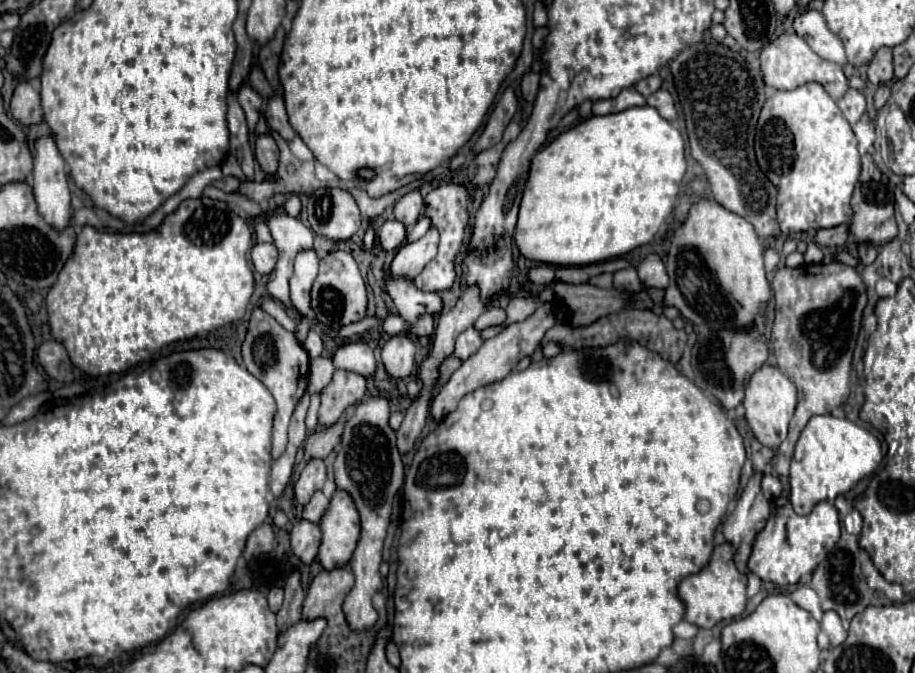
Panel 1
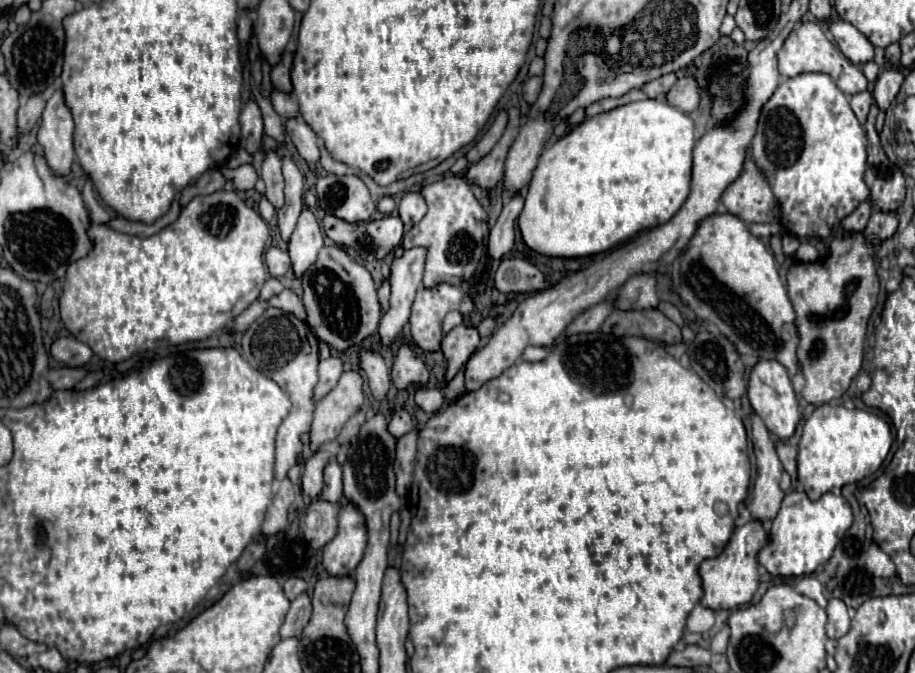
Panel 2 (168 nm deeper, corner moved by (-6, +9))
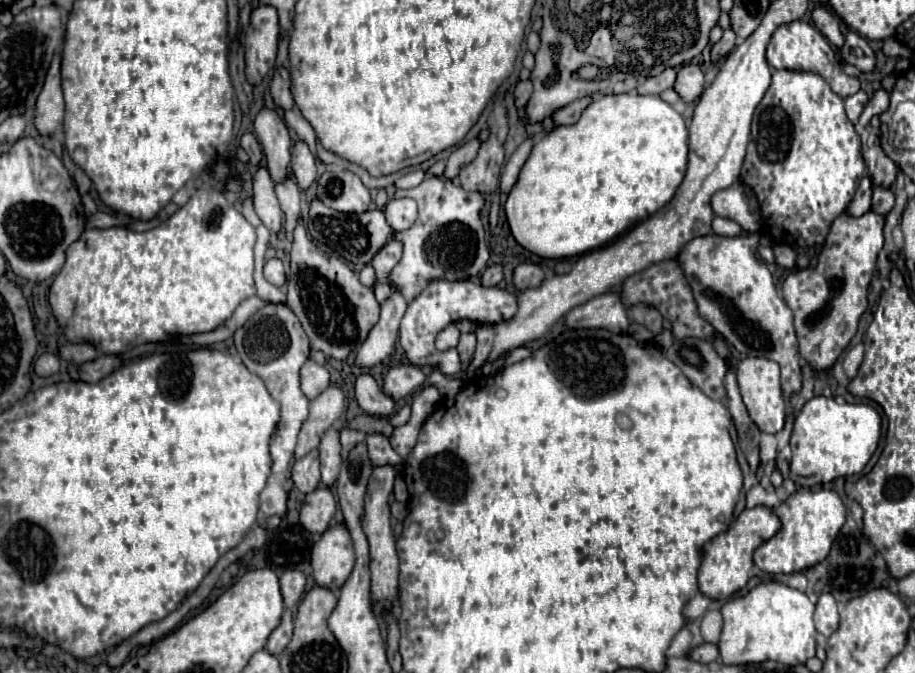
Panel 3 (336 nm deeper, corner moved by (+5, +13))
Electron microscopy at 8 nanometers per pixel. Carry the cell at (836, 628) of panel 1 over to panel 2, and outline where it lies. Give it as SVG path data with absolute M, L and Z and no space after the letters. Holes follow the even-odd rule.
M832 598L826 606L826 612L828 612L828 624L826 624L826 632L828 632L828 638L832 640L838 640L840 636L844 636L850 628L850 616L848 616L848 608L842 600L836 600Z

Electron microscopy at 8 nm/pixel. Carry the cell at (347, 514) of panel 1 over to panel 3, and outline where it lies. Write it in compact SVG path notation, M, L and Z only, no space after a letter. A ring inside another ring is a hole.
M333 524L321 538L313 544L311 566L313 578L323 588L339 590L353 570L355 552L353 540L345 524Z

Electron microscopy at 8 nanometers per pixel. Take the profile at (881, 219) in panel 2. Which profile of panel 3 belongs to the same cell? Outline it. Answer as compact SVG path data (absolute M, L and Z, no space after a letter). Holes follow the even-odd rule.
M873 188L873 202L871 202L871 210L885 216L895 204L895 196L891 190L885 190L885 188Z

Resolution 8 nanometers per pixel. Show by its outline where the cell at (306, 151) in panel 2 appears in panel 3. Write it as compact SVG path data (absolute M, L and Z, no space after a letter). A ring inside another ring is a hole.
M297 140L293 144L293 154L291 154L291 168L293 176L299 184L301 190L307 190L309 184L315 182L317 178L317 166L315 166L315 156L305 144L305 140Z

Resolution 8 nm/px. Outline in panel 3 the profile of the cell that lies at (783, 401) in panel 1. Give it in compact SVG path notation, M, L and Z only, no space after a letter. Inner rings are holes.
M745 358L737 366L737 382L739 382L743 404L747 406L751 420L759 426L761 432L777 434L783 428L787 414L785 396L779 382L779 364L769 358Z

